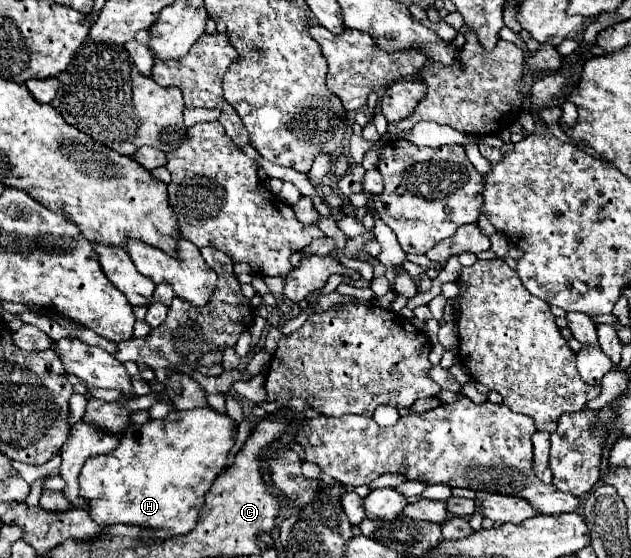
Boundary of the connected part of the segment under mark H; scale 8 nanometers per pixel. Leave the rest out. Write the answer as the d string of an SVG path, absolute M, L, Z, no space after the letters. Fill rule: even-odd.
M214 408L174 410L164 420L152 420L138 428L126 428L122 442L108 454L92 456L86 460L80 474L80 496L88 502L86 510L94 522L106 524L132 524L140 528L140 540L152 538L154 542L166 542L172 536L182 536L198 522L198 510L204 504L204 494L210 490L214 478L222 472L226 456L234 446L234 420L228 414L220 414Z

